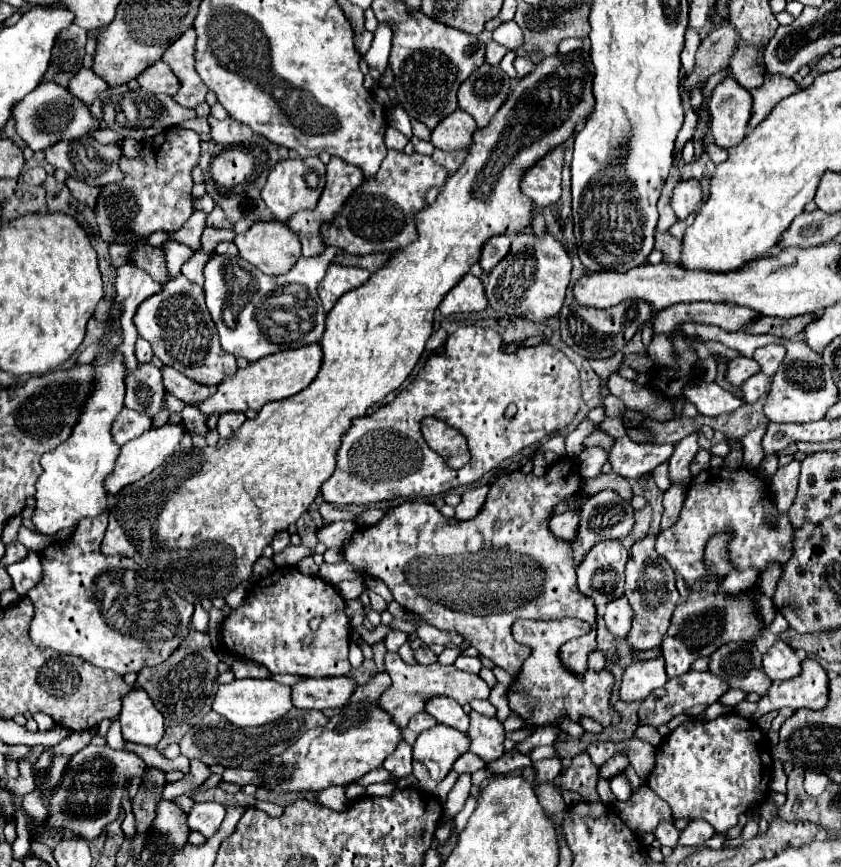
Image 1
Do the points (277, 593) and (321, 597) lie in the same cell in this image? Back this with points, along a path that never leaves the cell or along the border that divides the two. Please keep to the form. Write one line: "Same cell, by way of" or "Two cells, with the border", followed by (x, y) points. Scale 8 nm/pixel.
Same cell, by way of (292, 582), (310, 602)

